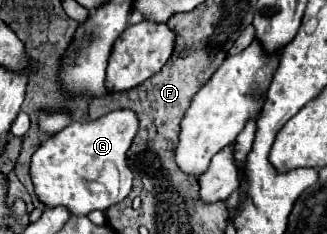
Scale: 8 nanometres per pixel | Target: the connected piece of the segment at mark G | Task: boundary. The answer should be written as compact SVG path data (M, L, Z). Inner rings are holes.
M113 110L97 120L73 122L49 136L31 158L31 178L35 194L45 206L65 206L75 216L91 210L107 210L131 192L133 172L127 166L127 150L137 136L139 120L135 112Z

